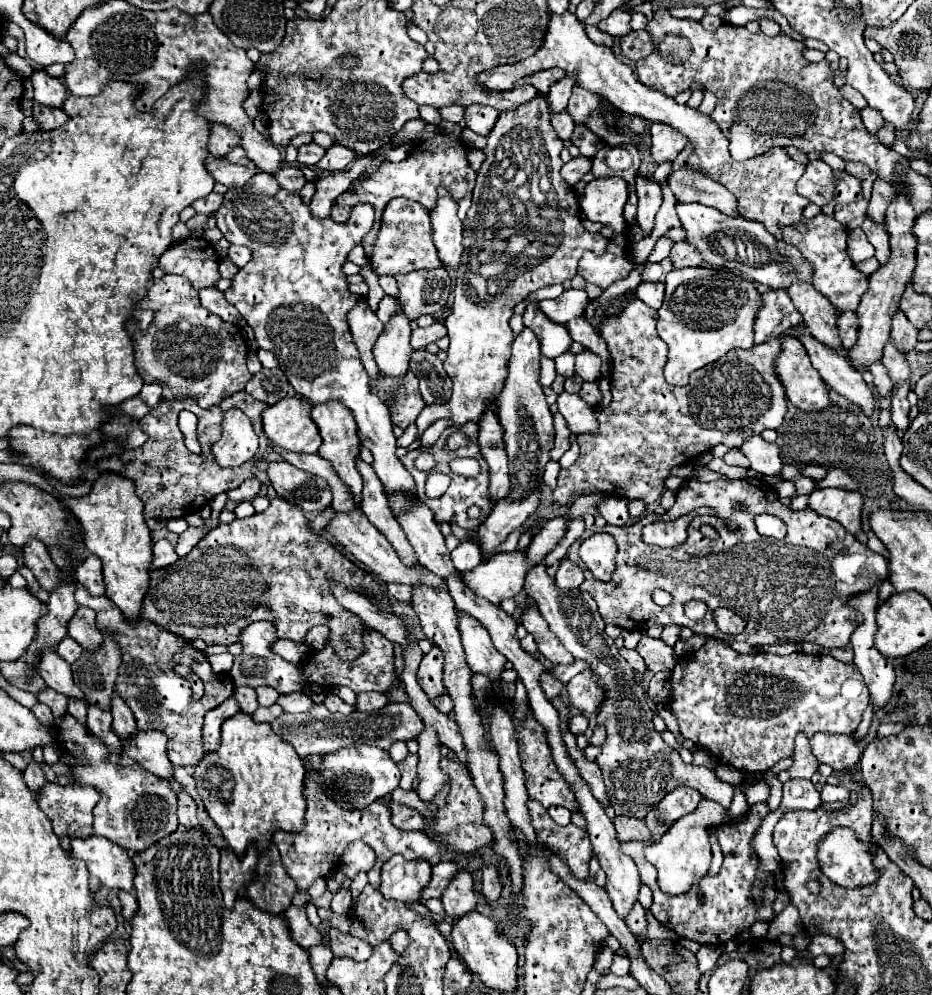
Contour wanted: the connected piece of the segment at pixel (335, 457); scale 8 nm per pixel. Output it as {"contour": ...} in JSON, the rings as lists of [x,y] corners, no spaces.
{"contour":[[[328,400],[328,402],[324,402],[324,404],[314,404],[312,410],[310,410],[310,418],[318,424],[318,430],[320,430],[320,436],[322,436],[322,446],[320,446],[318,454],[320,454],[324,460],[330,460],[330,462],[332,462],[332,466],[334,466],[336,472],[338,472],[338,476],[350,486],[356,504],[360,504],[362,480],[360,480],[358,470],[356,470],[356,464],[354,464],[356,452],[360,450],[360,438],[358,438],[358,426],[356,426],[356,422],[354,422],[352,412],[350,412],[344,404],[340,404],[338,400]]]}

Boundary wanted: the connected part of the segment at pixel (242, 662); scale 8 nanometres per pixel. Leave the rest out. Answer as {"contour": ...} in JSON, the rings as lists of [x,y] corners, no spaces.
{"contour":[[[260,620],[260,622],[254,622],[254,624],[250,624],[250,626],[246,626],[246,628],[240,630],[238,644],[242,646],[242,652],[234,658],[234,666],[230,670],[230,678],[232,678],[232,682],[236,686],[240,686],[240,684],[246,684],[246,686],[252,686],[252,688],[272,686],[280,694],[288,694],[288,692],[294,692],[294,690],[302,690],[304,688],[302,668],[298,664],[292,664],[292,662],[282,660],[272,650],[272,644],[278,640],[276,626],[272,626],[272,624],[274,622]]]}

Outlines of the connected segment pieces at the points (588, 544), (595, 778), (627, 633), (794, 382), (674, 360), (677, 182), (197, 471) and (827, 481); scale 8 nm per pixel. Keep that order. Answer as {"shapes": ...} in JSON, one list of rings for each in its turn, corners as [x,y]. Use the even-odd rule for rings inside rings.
{"shapes":[[[[598,532],[590,538],[586,538],[578,550],[582,562],[594,574],[594,578],[604,580],[604,582],[608,582],[612,578],[616,552],[618,552],[618,548],[616,548],[614,538],[604,532]]],[[[564,724],[564,740],[568,740],[568,750],[572,752],[572,758],[576,760],[576,766],[580,768],[580,774],[584,776],[584,780],[588,780],[592,794],[600,800],[600,804],[608,804],[608,796],[606,796],[606,788],[602,782],[602,774],[596,762],[588,762],[584,752],[576,748],[576,736],[568,730],[568,724]]],[[[623,630],[621,635],[624,639],[624,646],[628,649],[635,650],[643,634],[642,632],[638,632],[638,630]]],[[[788,338],[784,342],[782,354],[776,360],[776,374],[784,382],[788,392],[788,400],[806,412],[828,410],[832,406],[830,390],[820,380],[820,374],[810,364],[808,352],[804,344],[796,338]]],[[[682,268],[672,270],[666,276],[666,296],[664,304],[658,310],[658,334],[668,344],[668,362],[664,366],[664,376],[668,384],[684,386],[688,382],[688,376],[722,358],[732,348],[752,348],[754,346],[754,322],[756,314],[762,308],[762,296],[758,294],[756,286],[750,280],[744,280],[736,272],[730,270],[716,270],[716,268]]],[[[682,166],[668,176],[668,186],[678,202],[700,202],[724,212],[726,216],[742,216],[736,196],[700,170]]],[[[234,396],[224,400],[210,408],[202,410],[194,400],[162,400],[160,408],[148,412],[144,418],[138,420],[138,426],[148,436],[146,444],[142,444],[136,450],[128,450],[124,454],[104,456],[98,460],[98,472],[118,472],[136,484],[136,494],[144,502],[144,516],[146,518],[158,518],[158,520],[170,520],[170,518],[182,518],[188,514],[200,512],[204,504],[208,504],[214,496],[228,492],[232,488],[238,488],[242,482],[252,478],[250,472],[252,464],[244,464],[240,468],[222,468],[214,464],[210,454],[212,444],[212,426],[218,428],[221,438],[222,416],[226,410],[235,407]],[[180,410],[190,410],[198,416],[198,440],[202,444],[202,454],[192,454],[184,446],[184,436],[176,424],[176,416]]],[[[832,468],[828,472],[828,476],[824,480],[820,480],[816,486],[818,488],[836,486],[836,488],[842,488],[842,490],[858,490],[858,480],[852,480],[852,476],[842,468]]]]}

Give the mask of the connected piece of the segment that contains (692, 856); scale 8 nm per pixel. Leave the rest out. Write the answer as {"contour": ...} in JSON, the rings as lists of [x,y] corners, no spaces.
{"contour":[[[704,798],[692,814],[686,814],[684,818],[676,820],[672,824],[672,828],[662,836],[660,842],[648,844],[648,848],[644,848],[646,860],[652,862],[658,870],[658,886],[664,894],[668,894],[668,896],[684,894],[694,884],[698,884],[704,876],[708,876],[712,852],[710,852],[706,828],[710,828],[714,824],[724,824],[724,822],[728,822],[726,810],[718,802]]]}

